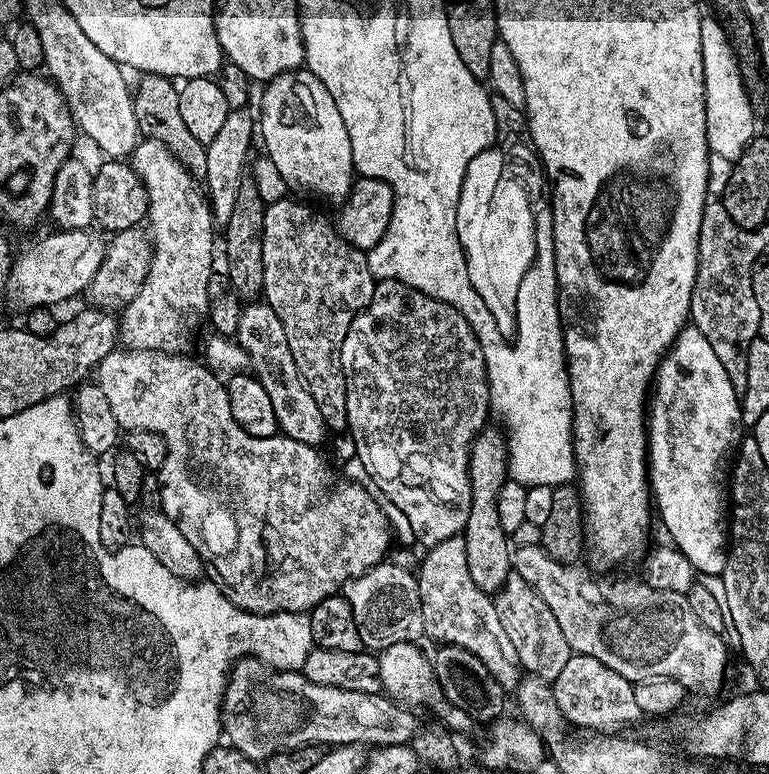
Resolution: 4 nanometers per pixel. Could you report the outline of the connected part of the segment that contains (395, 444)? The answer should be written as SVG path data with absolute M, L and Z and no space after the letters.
M381 280L377 283L368 305L354 318L354 322L342 342L340 361L344 367L344 381L346 382L347 431L352 432L352 440L356 443L354 454L362 460L366 474L371 477L371 483L375 486L377 484L389 496L390 504L400 508L401 512L409 519L415 539L420 544L422 542L424 546L431 546L438 542L446 542L446 538L451 536L461 535L472 505L472 487L468 477L468 455L476 435L481 428L485 427L487 420L484 419L490 416L486 362L482 354L482 346L478 342L470 322L466 322L466 318L462 318L462 314L446 302L430 298L397 280Z

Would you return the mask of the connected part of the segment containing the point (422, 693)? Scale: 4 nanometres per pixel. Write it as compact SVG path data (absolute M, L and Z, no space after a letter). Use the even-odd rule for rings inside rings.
M408 641L406 643L394 643L379 651L377 660L379 662L379 680L383 693L389 699L410 708L424 706L428 708L439 720L437 720L448 731L459 734L468 734L476 728L476 722L470 718L464 710L448 702L442 694L441 684L437 680L428 654L424 654L417 643Z

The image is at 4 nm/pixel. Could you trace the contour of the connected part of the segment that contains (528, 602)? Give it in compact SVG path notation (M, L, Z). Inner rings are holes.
M515 574L506 578L494 599L498 618L502 618L502 630L506 630L510 646L514 646L521 669L528 676L537 676L545 682L558 678L573 651L566 642L566 634L562 634L562 626L558 626L558 618L554 618L554 610L550 610L540 595L521 576Z

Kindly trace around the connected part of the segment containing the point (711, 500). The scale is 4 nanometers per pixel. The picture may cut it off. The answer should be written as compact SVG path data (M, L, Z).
M695 326L684 327L679 338L664 353L664 359L656 370L650 403L646 408L646 455L650 492L654 497L658 520L664 523L672 539L669 541L679 552L686 554L686 558L690 558L699 575L723 577L728 561L730 516L726 511L726 485L730 476L726 469L742 439L740 401L741 397L734 390L730 378L726 378L726 370L722 362L718 362L710 342L706 342Z

